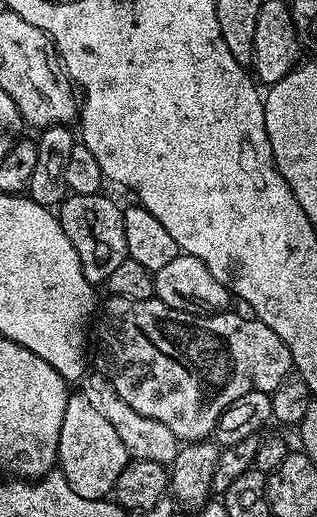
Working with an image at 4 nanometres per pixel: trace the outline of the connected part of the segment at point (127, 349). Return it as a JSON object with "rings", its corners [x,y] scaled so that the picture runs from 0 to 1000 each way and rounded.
{"rings":[[[347,571],[341,578],[344,582],[322,596],[315,590],[312,617],[303,621],[303,627],[309,625],[306,704],[319,710],[309,712],[315,725],[344,737],[347,747],[363,754],[363,762],[375,762],[375,770],[388,770],[388,778],[401,778],[401,785],[413,785],[413,793],[451,801],[451,809],[489,809],[489,816],[514,816],[514,824],[527,824],[527,832],[539,832],[539,839],[552,839],[562,853],[662,849],[678,824],[691,816],[691,801],[703,801],[703,793],[716,793],[716,785],[729,785],[729,778],[741,778],[741,770],[767,770],[767,762],[792,762],[795,758],[858,762],[896,739],[899,729],[915,723],[924,712],[924,687],[905,677],[893,654],[880,654],[880,646],[868,646],[868,638],[855,638],[855,631],[842,631],[826,619],[789,615],[782,609],[773,609],[776,613],[744,611],[735,600],[669,607],[625,607],[609,600],[580,603],[562,596],[527,592],[511,580],[492,576],[416,580],[413,576]]]}

